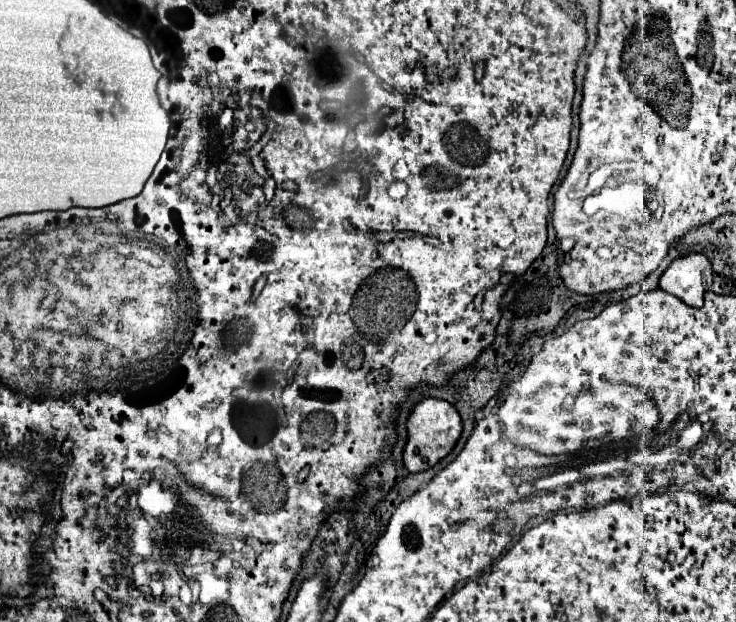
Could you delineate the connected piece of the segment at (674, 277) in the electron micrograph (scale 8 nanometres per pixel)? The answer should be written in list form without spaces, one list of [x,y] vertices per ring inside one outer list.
[[[702,254],[676,258],[660,278],[660,288],[692,308],[702,308],[704,292],[712,286],[712,266]]]

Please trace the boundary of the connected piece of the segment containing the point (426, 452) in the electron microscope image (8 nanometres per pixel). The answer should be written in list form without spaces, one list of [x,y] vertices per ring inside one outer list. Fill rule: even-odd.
[[[422,398],[408,420],[408,442],[404,448],[404,466],[416,474],[422,470],[432,468],[438,464],[444,456],[450,454],[450,450],[456,446],[458,438],[462,434],[462,420],[460,414],[452,404],[446,400],[436,400],[436,398]]]

